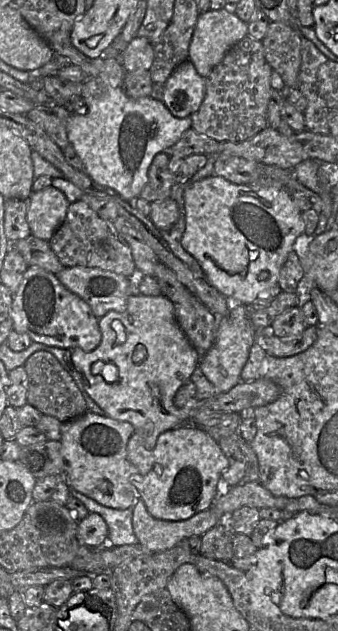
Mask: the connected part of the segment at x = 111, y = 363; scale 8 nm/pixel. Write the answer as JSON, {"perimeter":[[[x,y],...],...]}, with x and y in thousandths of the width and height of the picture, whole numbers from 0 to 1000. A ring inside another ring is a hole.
{"perimeter":[[[393,464],[379,472],[370,493],[322,493],[293,504],[293,520],[302,536],[287,552],[266,558],[231,550],[204,553],[216,575],[246,596],[263,628],[320,661],[391,672],[417,691],[420,705],[438,713],[459,708],[476,686],[541,674],[595,651],[746,651],[828,628],[825,612],[802,602],[713,602],[672,621],[607,634],[580,635],[568,629],[547,643],[521,645],[515,628],[562,601],[595,559],[530,518],[515,482],[482,466],[438,469]]]}

